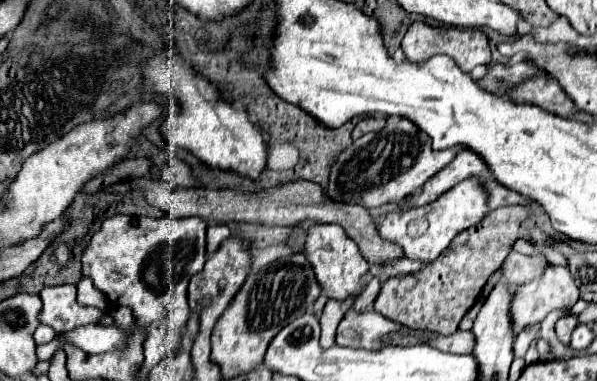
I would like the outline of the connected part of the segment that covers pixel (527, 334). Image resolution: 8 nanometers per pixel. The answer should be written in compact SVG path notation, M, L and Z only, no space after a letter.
M532 325L532 329L524 329L516 335L516 339L514 339L514 357L524 357L524 353L530 347L530 341L538 337L538 331L540 331L540 325Z

